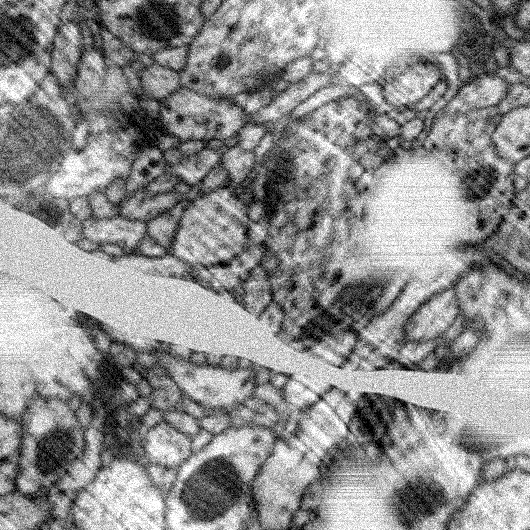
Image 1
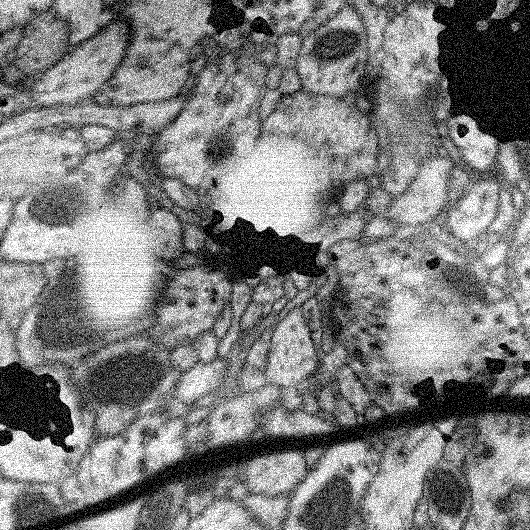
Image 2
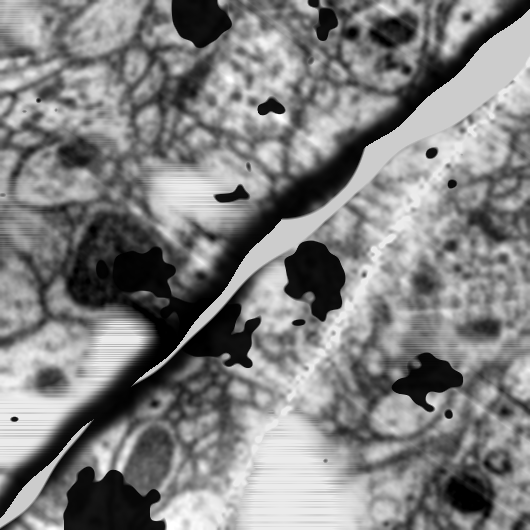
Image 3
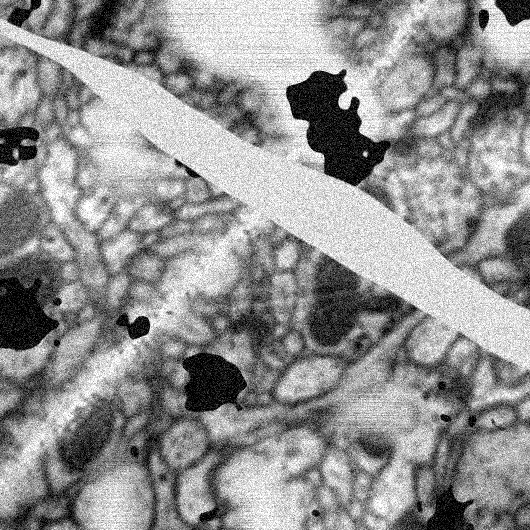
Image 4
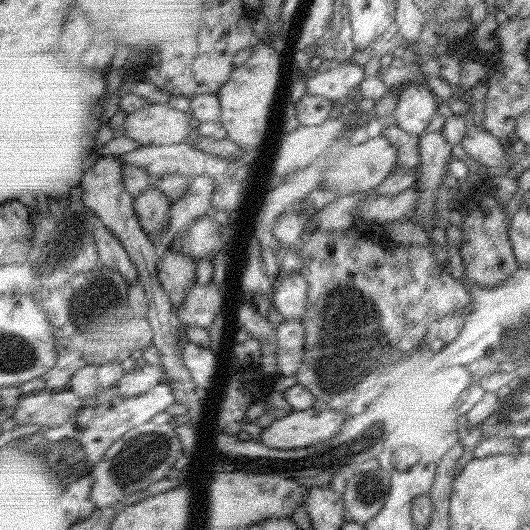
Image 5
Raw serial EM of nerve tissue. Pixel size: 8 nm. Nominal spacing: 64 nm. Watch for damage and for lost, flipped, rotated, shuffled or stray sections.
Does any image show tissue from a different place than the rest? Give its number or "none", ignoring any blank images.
none

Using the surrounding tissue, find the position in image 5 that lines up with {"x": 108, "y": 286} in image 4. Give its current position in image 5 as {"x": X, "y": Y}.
{"x": 175, "y": 329}

